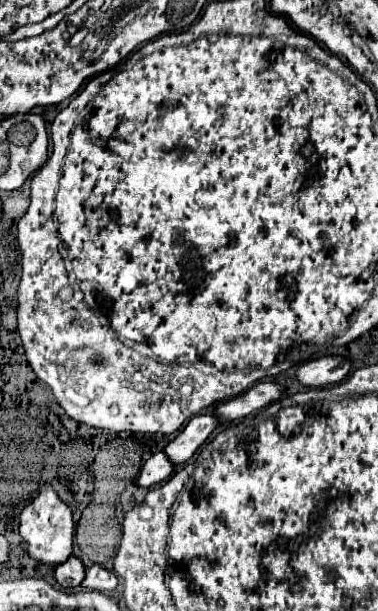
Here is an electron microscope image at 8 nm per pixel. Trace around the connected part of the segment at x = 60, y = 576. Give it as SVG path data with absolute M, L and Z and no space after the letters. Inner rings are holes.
M71 556L67 562L63 562L55 568L55 578L65 590L77 588L77 586L81 586L81 582L85 578L85 566L79 558Z

